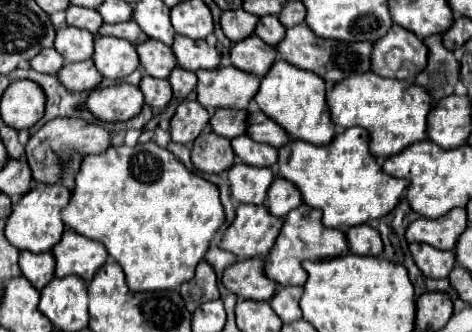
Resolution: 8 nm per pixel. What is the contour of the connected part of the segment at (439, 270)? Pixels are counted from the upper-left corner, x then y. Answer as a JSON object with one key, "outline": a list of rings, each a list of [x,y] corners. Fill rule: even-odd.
{"outline":[[[410,243],[410,251],[412,251],[412,257],[414,257],[416,265],[420,267],[420,271],[432,279],[448,277],[454,267],[454,261],[456,261],[454,251],[442,251],[432,245],[426,245],[426,243]]]}

